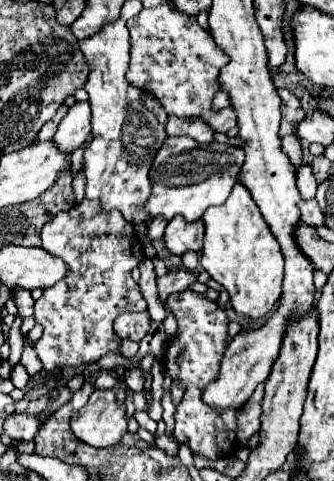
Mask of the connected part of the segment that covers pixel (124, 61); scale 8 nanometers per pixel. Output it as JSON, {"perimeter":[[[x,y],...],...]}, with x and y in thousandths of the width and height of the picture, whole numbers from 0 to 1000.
{"perimeter":[[[359,37],[323,46],[299,67],[240,83],[240,104],[269,141],[257,187],[275,225],[275,295],[251,312],[257,412],[293,416],[305,437],[353,437],[383,462],[443,462],[425,424],[449,407],[443,353],[461,320],[497,291],[491,262],[431,220],[425,187],[377,166],[389,129],[389,71]]]}

